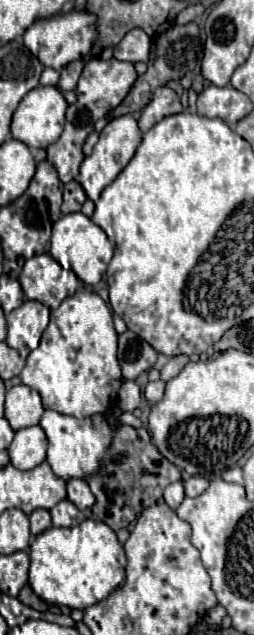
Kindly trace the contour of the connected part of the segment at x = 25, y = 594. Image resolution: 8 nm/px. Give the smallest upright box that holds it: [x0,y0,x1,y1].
[18,585,60,613]

